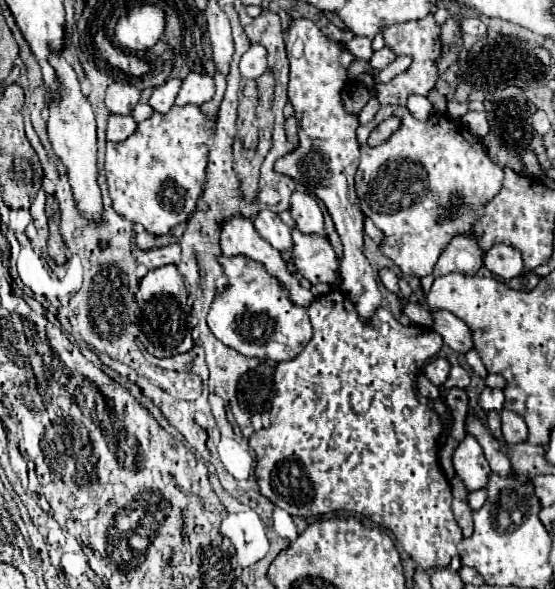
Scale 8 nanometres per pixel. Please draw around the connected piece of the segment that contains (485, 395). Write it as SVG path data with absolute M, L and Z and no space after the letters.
M486 387L480 393L480 407L484 411L502 411L502 407L504 407L504 391Z

